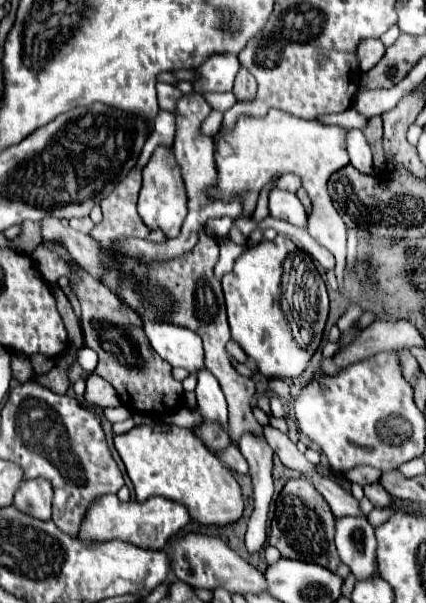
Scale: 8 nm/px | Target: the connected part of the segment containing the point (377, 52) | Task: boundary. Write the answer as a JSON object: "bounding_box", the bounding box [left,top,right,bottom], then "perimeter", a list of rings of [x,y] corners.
{"bounding_box":[358,39,386,73],"perimeter":[[[366,39],[366,41],[362,41],[358,45],[358,65],[360,65],[360,69],[364,73],[370,71],[382,59],[384,51],[386,51],[386,47],[382,45],[380,39]]]}

